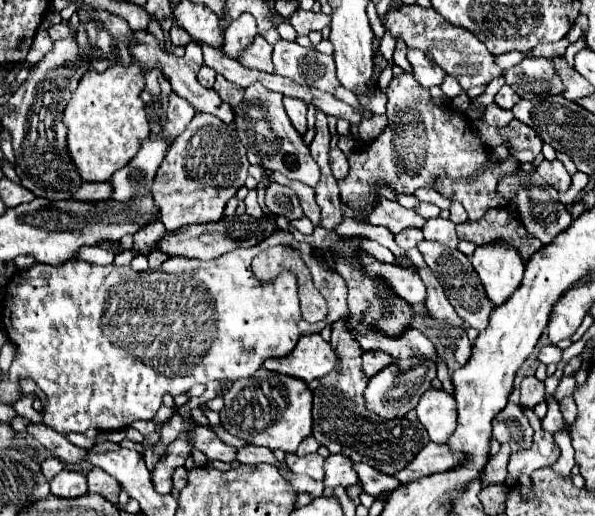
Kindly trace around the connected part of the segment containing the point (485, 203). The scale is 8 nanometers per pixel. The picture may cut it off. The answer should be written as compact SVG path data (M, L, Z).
M402 73L390 81L386 89L388 127L372 143L348 157L350 175L338 181L342 203L352 209L364 207L364 213L370 215L378 189L382 187L414 195L416 189L438 183L436 191L450 201L458 201L466 209L470 221L478 221L488 209L506 207L506 201L498 193L498 181L504 175L516 173L520 161L514 155L508 155L508 159L494 163L490 147L478 139L466 113L452 105L434 105L432 95L418 93L420 87L412 73Z

